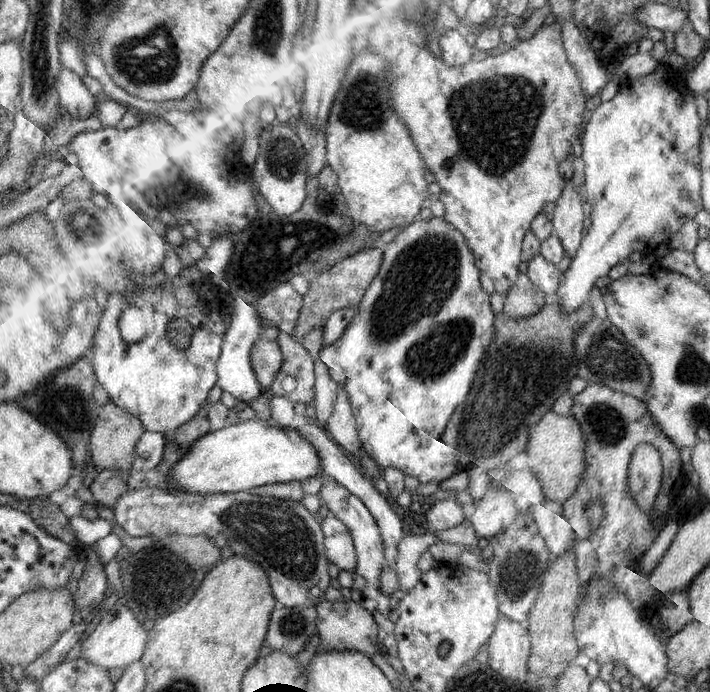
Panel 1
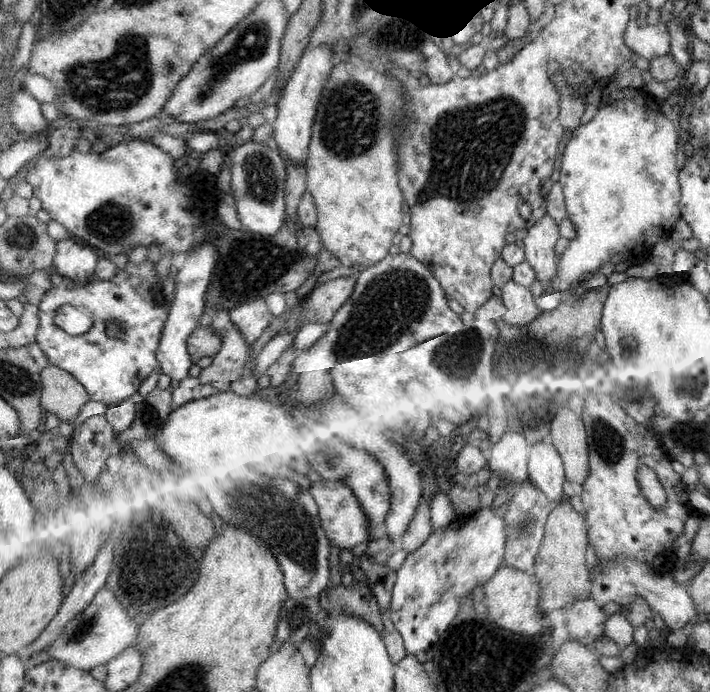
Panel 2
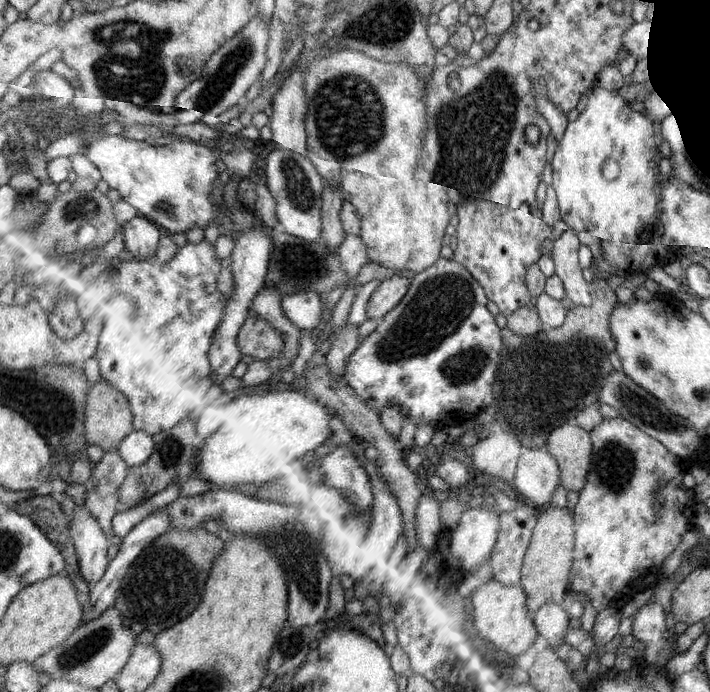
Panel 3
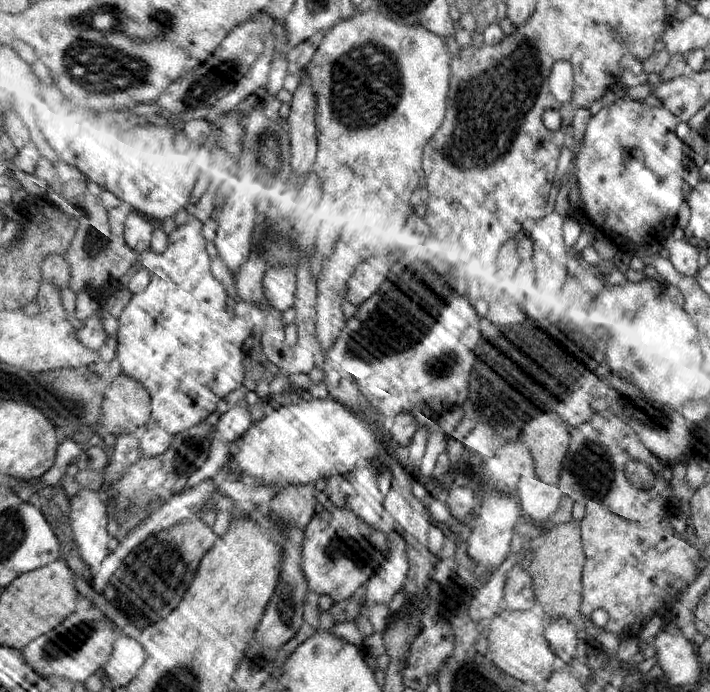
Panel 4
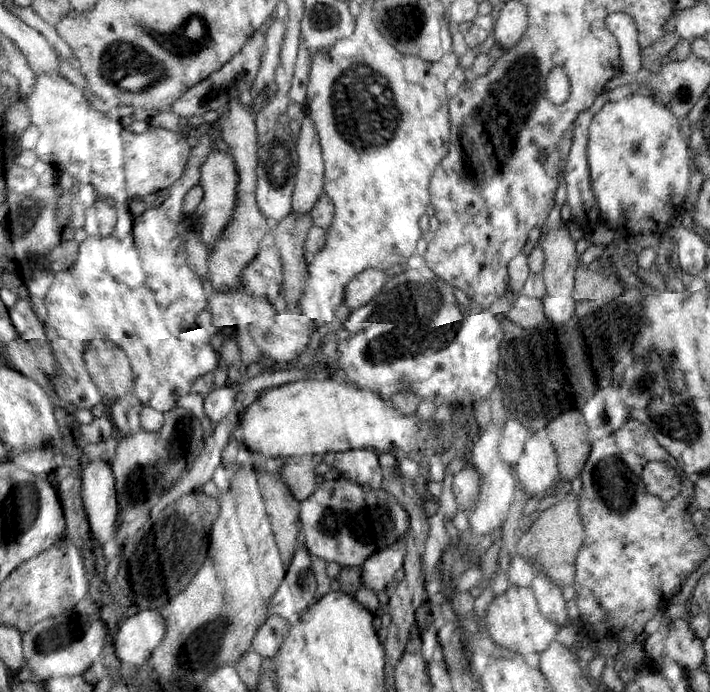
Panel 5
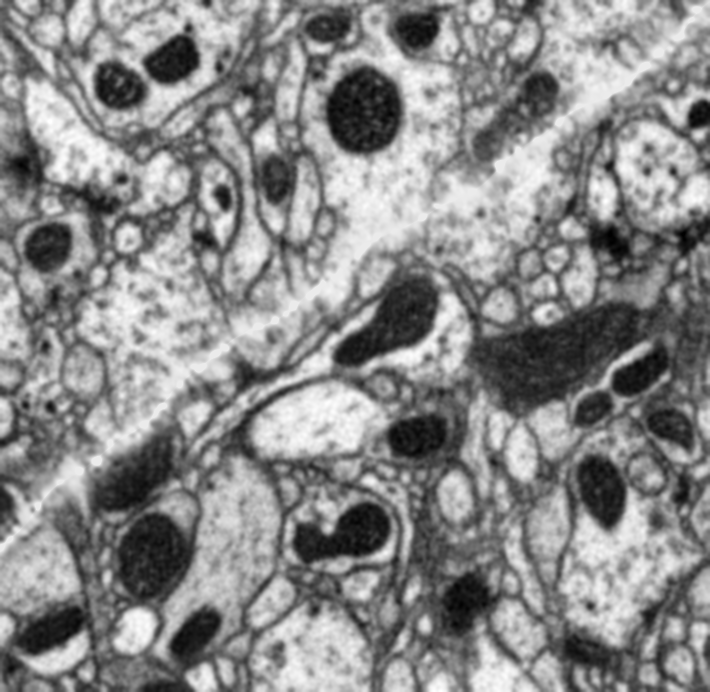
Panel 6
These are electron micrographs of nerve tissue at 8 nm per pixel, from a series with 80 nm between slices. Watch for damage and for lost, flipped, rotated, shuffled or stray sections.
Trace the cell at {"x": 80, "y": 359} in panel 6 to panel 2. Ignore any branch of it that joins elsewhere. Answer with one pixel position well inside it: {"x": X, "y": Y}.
{"x": 64, "y": 394}

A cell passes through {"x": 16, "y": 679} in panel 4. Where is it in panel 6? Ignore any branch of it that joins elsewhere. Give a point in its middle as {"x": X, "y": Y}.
{"x": 0, "y": 628}

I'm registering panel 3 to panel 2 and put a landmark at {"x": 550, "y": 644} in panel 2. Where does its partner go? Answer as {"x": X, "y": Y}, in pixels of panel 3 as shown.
{"x": 527, "y": 656}

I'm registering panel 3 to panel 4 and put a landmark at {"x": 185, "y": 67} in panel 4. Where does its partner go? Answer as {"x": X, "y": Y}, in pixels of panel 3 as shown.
{"x": 184, "y": 86}

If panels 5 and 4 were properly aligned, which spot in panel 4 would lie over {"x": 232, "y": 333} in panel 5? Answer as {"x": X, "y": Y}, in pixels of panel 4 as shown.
{"x": 252, "y": 354}

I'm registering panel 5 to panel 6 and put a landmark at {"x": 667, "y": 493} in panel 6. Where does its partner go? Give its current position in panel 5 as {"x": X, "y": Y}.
{"x": 683, "y": 498}

